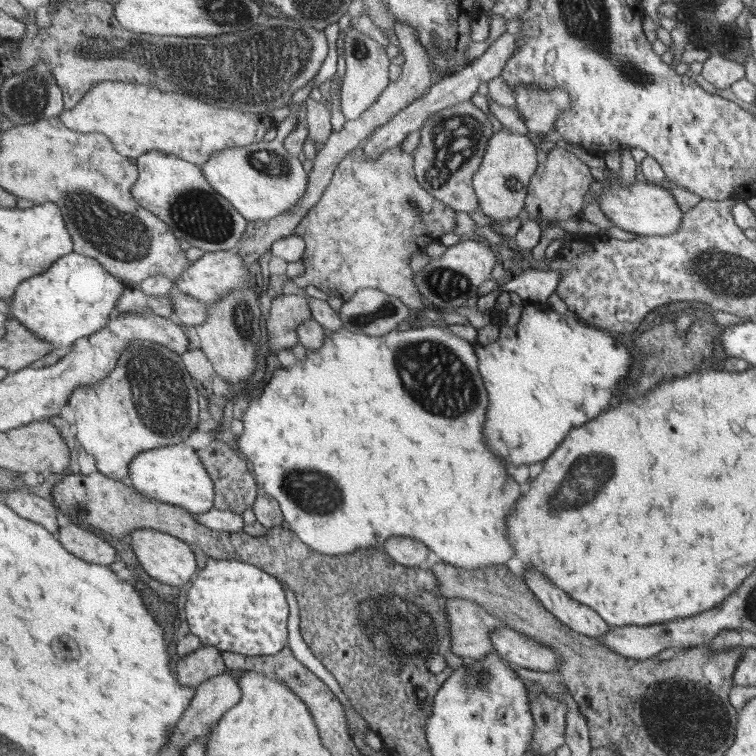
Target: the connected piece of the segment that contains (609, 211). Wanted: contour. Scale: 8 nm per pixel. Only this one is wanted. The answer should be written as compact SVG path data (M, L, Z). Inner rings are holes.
M599 179L598 183L593 185L589 196L590 200L594 199L600 204L608 220L614 222L618 228L636 235L668 236L680 228L685 213L676 202L675 196L671 195L667 185L655 184L643 179L629 186L619 186L614 181L610 187L603 186ZM598 195L600 195L600 200L597 200Z

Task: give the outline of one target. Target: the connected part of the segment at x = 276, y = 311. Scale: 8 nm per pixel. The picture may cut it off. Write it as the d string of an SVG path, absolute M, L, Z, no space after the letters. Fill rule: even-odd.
M283 295L273 299L266 329L270 336L270 350L278 352L299 342L297 330L312 319L308 299L300 295Z

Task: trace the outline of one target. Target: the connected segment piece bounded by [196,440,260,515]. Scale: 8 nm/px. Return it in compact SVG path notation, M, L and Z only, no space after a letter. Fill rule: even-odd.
M218 440L210 442L206 447L196 450L196 452L202 464L206 467L209 478L214 481L214 507L220 510L231 510L239 515L252 508L260 490L247 458L240 454L238 450L233 450L230 446L226 446L224 442L218 442Z

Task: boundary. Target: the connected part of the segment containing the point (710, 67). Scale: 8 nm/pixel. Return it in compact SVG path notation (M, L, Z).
M713 53L703 62L701 75L716 89L729 88L745 77L745 66L732 59L726 59L718 53Z

